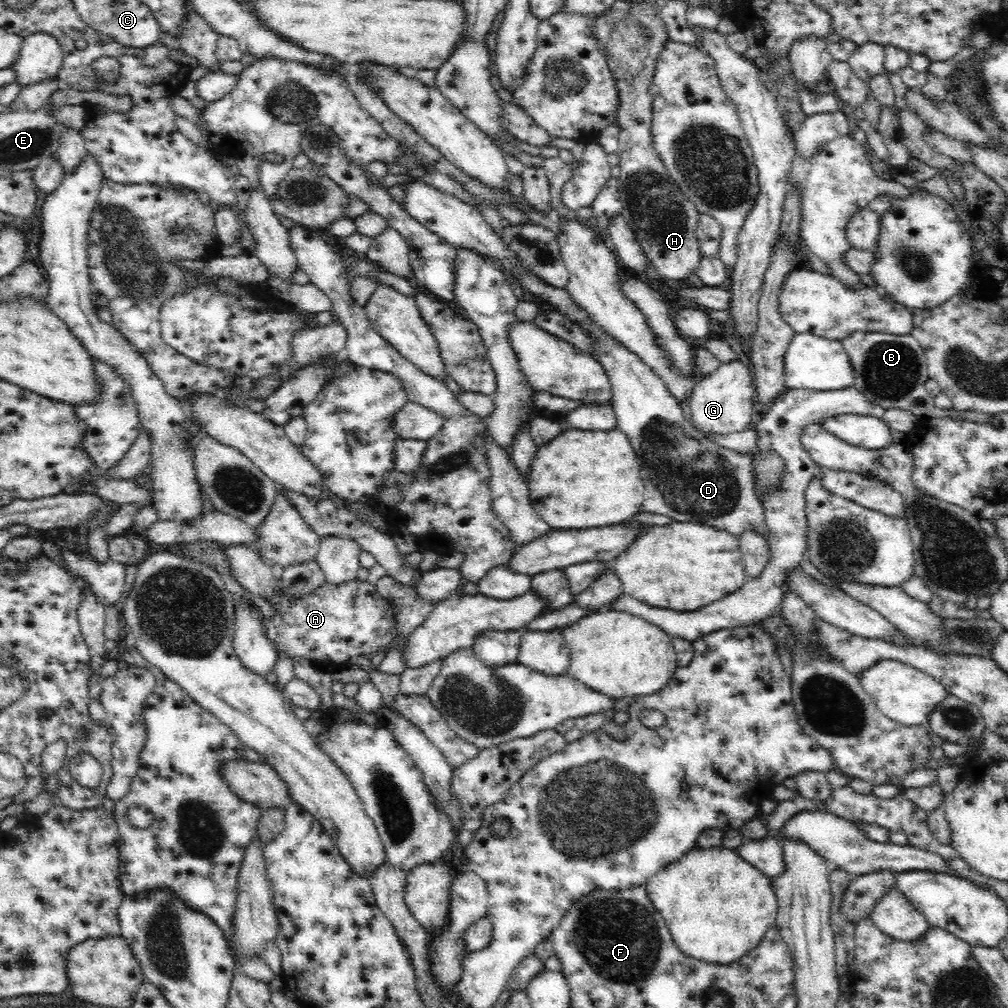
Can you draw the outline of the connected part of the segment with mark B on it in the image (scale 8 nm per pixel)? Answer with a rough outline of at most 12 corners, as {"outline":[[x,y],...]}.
{"outline":[[910,333],[843,338],[853,387],[866,400],[925,417],[939,409],[924,383],[924,349]]}

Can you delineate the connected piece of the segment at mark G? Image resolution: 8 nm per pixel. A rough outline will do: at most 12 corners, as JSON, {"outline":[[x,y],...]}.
{"outline":[[721,364],[689,402],[698,431],[753,426],[760,408],[751,366]]}

